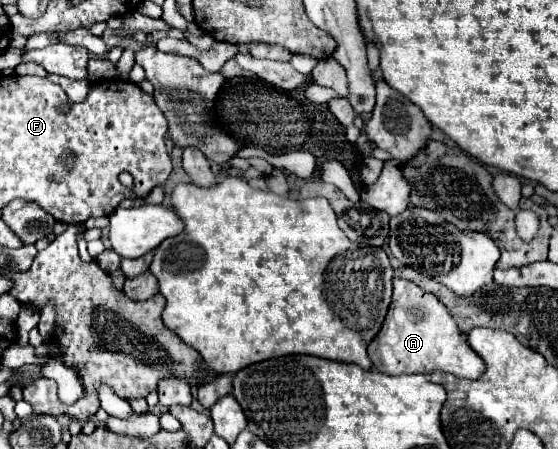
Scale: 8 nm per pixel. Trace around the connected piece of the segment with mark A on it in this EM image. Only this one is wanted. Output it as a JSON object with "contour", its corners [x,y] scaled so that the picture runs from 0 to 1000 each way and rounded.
{"contour":[[[708,617],[704,639],[704,670],[690,719],[679,746],[668,755],[668,768],[661,768],[668,817],[690,835],[765,835],[787,822],[833,844],[862,840],[869,808],[862,804],[862,795],[855,795],[855,786],[848,786],[848,777],[841,777],[833,746],[823,737],[812,702],[801,697],[801,684],[780,657],[758,648],[751,635],[729,621]]]}

